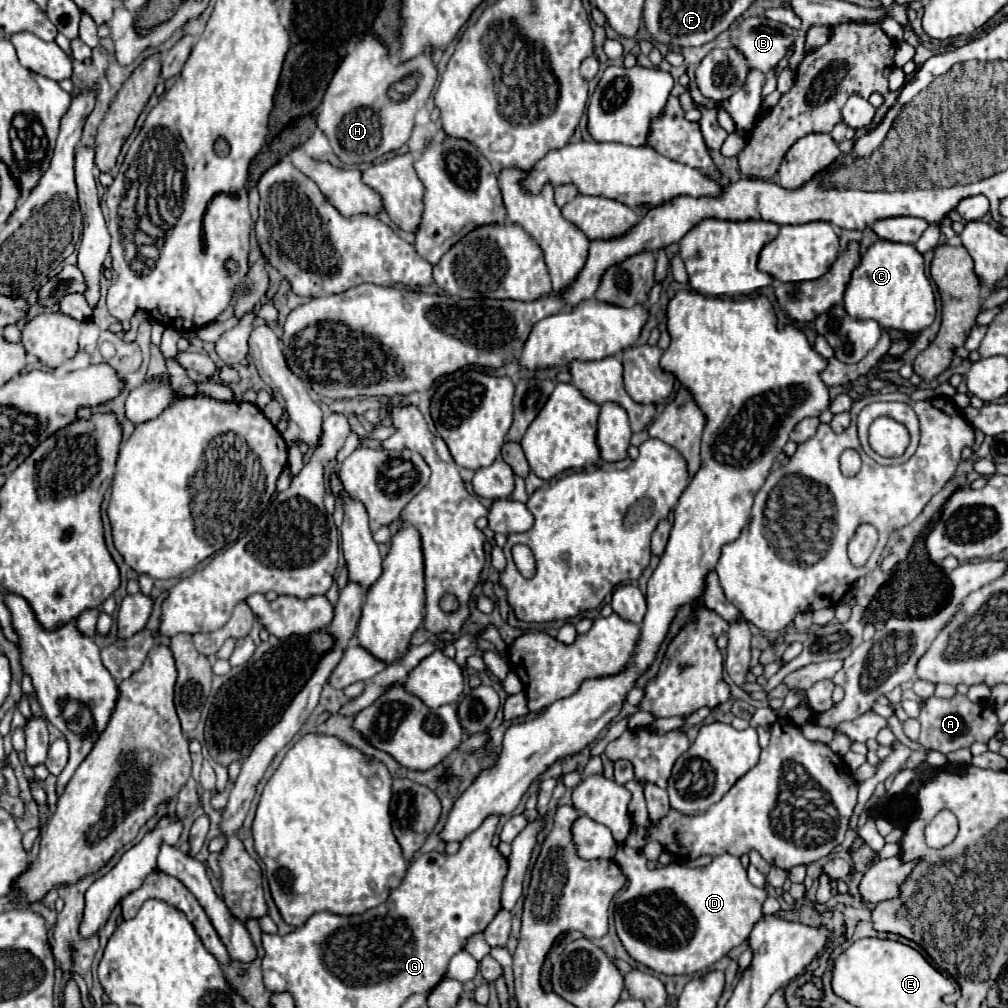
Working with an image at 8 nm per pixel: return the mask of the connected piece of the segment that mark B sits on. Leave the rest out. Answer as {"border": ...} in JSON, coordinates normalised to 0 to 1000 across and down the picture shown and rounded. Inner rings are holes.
{"border":[[[741,17],[725,33],[725,45],[739,55],[745,68],[761,72],[777,59],[789,35],[791,31],[777,23],[761,17]]]}

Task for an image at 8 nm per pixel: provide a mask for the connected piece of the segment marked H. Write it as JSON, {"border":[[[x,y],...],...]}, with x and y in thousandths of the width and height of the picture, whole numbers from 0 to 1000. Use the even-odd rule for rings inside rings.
{"border":[[[362,34],[355,43],[352,44],[352,39],[349,39],[344,44],[342,59],[338,61],[336,68],[332,70],[332,74],[322,90],[322,96],[318,100],[314,124],[318,130],[322,130],[326,142],[330,146],[330,152],[342,164],[352,164],[358,160],[370,162],[378,154],[396,148],[406,138],[410,124],[412,124],[412,112],[424,102],[432,80],[434,80],[434,63],[430,59],[428,49],[422,49],[418,55],[414,55],[406,61],[390,63],[382,43],[378,43],[378,39],[374,39],[374,35]]]}

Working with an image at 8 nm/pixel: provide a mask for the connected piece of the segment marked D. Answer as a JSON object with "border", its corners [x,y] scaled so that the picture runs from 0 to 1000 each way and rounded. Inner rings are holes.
{"border":[[[614,838],[610,856],[622,868],[622,882],[610,888],[610,920],[620,943],[632,955],[644,959],[646,963],[658,967],[688,967],[701,961],[715,949],[719,949],[727,939],[741,934],[747,918],[757,910],[755,898],[761,890],[757,882],[751,882],[741,872],[741,864],[733,850],[723,846],[707,850],[699,860],[682,860],[674,856],[664,856],[662,860],[642,862],[642,852],[636,844]]]}

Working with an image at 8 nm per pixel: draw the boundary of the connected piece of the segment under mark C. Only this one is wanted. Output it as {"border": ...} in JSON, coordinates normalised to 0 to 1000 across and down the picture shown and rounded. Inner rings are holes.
{"border":[[[876,237],[866,241],[844,271],[836,303],[846,316],[866,316],[882,328],[916,328],[928,316],[928,293],[924,281],[918,275],[916,253],[900,241],[886,241]]]}

